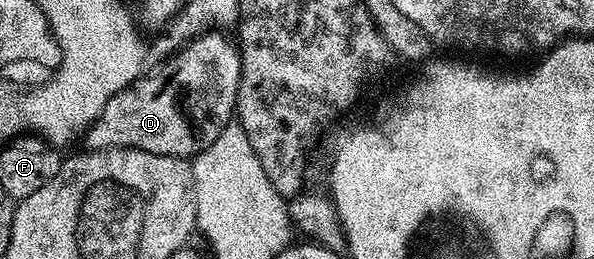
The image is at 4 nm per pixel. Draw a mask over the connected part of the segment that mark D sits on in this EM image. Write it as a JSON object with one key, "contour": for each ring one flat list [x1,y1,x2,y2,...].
{"contour":[[205,32,199,38,184,43,171,58,149,70,122,92,112,93,100,117,83,131,82,141,89,150,109,150,117,146,127,150,141,150,158,156,191,159,210,146,225,125,230,122,236,108,236,88,240,79,240,51,237,43,220,34]]}

